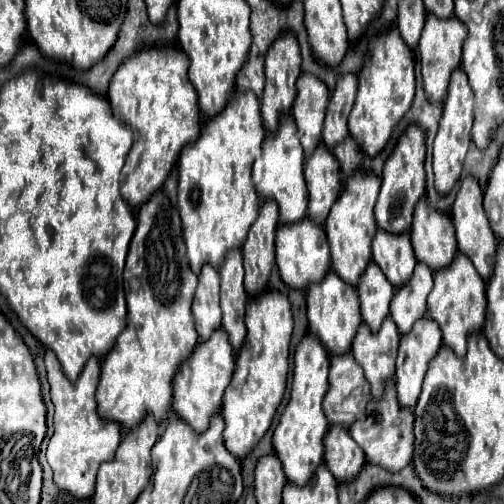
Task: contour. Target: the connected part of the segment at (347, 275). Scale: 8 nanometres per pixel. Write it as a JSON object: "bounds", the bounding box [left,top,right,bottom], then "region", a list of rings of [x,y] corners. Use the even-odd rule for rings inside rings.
{"bounds":[324,172,380,286],"region":[[[356,172],[350,180],[346,180],[340,198],[334,202],[330,216],[324,224],[330,254],[332,254],[332,270],[348,282],[350,286],[358,286],[360,276],[364,274],[366,266],[372,260],[372,238],[376,234],[376,218],[374,218],[374,204],[380,192],[380,178],[374,174]]]}

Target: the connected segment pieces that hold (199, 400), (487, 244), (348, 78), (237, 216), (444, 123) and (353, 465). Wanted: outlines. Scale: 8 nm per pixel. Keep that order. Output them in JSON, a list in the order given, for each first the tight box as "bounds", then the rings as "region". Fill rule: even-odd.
[{"bounds":[172,330,236,434],"region":[[[216,330],[216,334],[212,334],[208,342],[200,342],[196,350],[192,352],[192,358],[188,358],[184,366],[180,366],[176,374],[176,382],[174,382],[176,394],[174,394],[172,408],[194,428],[196,434],[202,434],[210,424],[210,416],[220,412],[222,396],[224,396],[226,386],[230,384],[234,366],[236,366],[234,350],[224,330]]]},{"bounds":[452,176,496,282],"region":[[[466,176],[460,184],[456,202],[452,206],[452,222],[456,228],[456,238],[458,238],[458,250],[462,254],[466,254],[474,268],[478,270],[478,274],[488,282],[488,278],[492,276],[494,270],[494,262],[496,262],[496,236],[490,230],[488,218],[484,216],[484,208],[482,208],[482,188],[478,184],[478,180],[474,176]]]},{"bounds":[324,74,356,146],"region":[[[344,74],[338,78],[336,90],[330,96],[328,114],[324,122],[324,144],[336,146],[348,136],[348,114],[356,98],[356,74]]]},{"bounds":[178,92,266,274],"region":[[[236,92],[222,114],[206,122],[200,138],[184,146],[178,160],[178,212],[194,274],[200,274],[204,264],[220,268],[232,248],[242,248],[250,226],[258,218],[260,198],[252,186],[250,172],[264,138],[266,130],[258,98],[252,92]]]},{"bounds":[432,68,474,196],"region":[[[458,68],[452,72],[448,96],[444,100],[444,114],[440,120],[440,128],[438,128],[438,134],[434,140],[434,152],[432,152],[434,184],[436,184],[436,190],[440,196],[446,196],[454,188],[456,180],[460,178],[462,162],[464,162],[468,146],[472,142],[472,138],[470,138],[472,122],[474,122],[474,94],[472,94],[472,88],[468,84],[468,76],[464,74],[462,68]]]},{"bounds":[324,426,366,482],"region":[[[330,426],[324,438],[324,460],[338,482],[352,482],[366,464],[364,450],[352,440],[344,426]]]}]

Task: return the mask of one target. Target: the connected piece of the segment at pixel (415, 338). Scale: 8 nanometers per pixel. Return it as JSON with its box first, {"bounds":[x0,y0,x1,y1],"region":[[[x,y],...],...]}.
{"bounds":[396,318,442,408],"region":[[[422,318],[408,336],[400,338],[396,360],[396,390],[402,408],[416,406],[428,364],[440,346],[442,334],[432,318]]]}

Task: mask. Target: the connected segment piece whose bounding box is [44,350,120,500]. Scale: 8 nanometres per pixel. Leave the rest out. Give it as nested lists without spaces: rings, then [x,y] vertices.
[[[52,350],[46,352],[46,372],[50,382],[50,394],[54,404],[54,434],[48,442],[46,458],[48,464],[54,470],[54,484],[60,490],[70,492],[74,498],[84,500],[94,494],[94,480],[96,472],[102,462],[114,460],[116,448],[120,444],[120,426],[116,422],[104,422],[96,414],[96,386],[100,380],[100,360],[90,358],[88,366],[80,374],[76,382],[70,382],[66,376],[62,376],[60,362]]]

